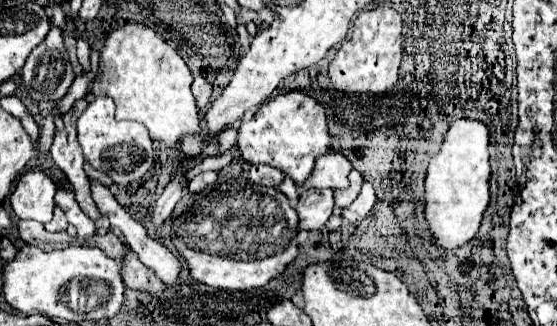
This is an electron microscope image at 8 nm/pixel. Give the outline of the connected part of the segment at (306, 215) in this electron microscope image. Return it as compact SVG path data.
M306 189L300 193L296 211L298 211L298 229L316 231L322 229L328 217L332 215L334 197L330 189Z

